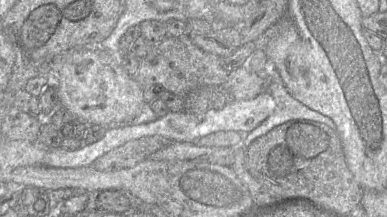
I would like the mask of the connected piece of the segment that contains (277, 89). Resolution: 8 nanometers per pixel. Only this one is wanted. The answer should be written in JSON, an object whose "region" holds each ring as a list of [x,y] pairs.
{"region":[[[268,59],[265,67],[265,79],[268,80],[268,92],[274,98],[275,108],[255,129],[246,134],[242,134],[242,144],[245,144],[246,147],[274,127],[294,119],[316,121],[336,131],[336,125],[331,118],[308,108],[289,93],[274,63]]]}

